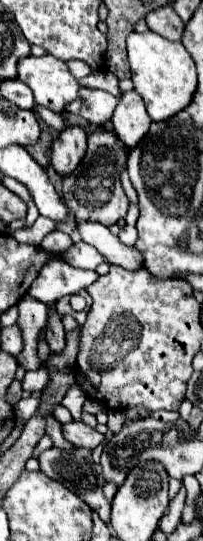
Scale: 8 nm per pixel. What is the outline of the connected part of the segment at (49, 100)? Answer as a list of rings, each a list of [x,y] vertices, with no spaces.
[[[28,55],[20,59],[18,77],[32,89],[36,103],[54,113],[64,113],[66,105],[80,97],[78,79],[64,61],[52,55]]]

